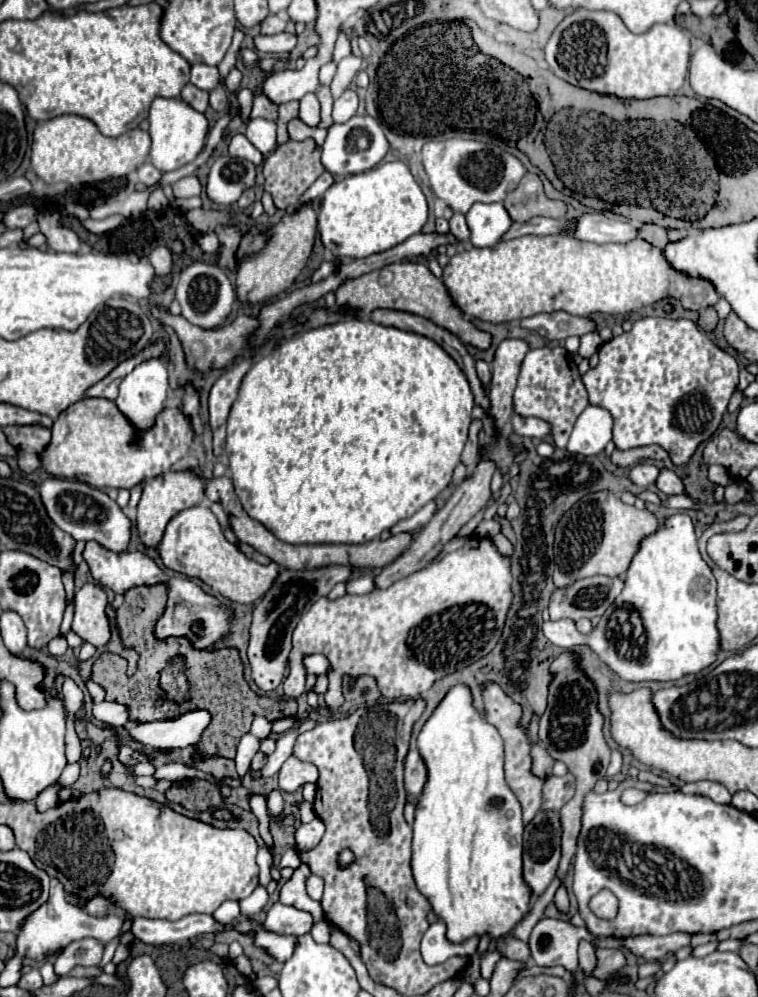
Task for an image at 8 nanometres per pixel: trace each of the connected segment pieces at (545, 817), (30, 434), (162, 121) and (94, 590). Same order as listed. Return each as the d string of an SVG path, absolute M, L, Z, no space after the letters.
M537 811L523 835L523 877L533 895L541 895L555 879L561 857L561 819L557 811Z
M7 425L5 429L7 439L19 447L19 467L27 473L39 467L37 455L47 447L51 439L51 431L43 425Z
M157 97L151 103L149 109L149 135L151 135L151 151L149 151L149 161L159 169L159 171L175 171L185 163L191 163L205 147L209 133L209 121L203 113L195 111L189 103L181 101L179 97L167 99L167 97Z
M85 583L75 593L75 617L71 629L87 643L105 647L111 641L111 625L105 613L107 593L97 583Z

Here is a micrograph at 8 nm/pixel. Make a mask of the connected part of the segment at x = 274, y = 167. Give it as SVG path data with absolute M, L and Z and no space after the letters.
M313 139L305 141L287 141L279 145L263 163L263 175L265 175L265 191L271 193L277 209L287 209L291 205L297 205L301 195L313 185L313 181L325 171L321 165L321 147Z

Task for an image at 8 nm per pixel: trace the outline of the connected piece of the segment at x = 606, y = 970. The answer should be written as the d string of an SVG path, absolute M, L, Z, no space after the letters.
M597 949L597 969L593 971L595 977L607 977L613 971L619 971L627 965L627 959L621 949Z

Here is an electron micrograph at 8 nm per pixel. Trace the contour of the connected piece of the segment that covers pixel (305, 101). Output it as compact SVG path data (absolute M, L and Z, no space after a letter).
M307 93L301 99L301 111L299 111L299 119L307 125L315 125L321 121L319 117L319 101L315 97L315 93Z

